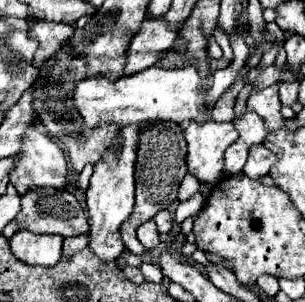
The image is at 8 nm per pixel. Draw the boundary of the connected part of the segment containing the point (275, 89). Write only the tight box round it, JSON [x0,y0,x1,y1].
[247,84,283,130]

